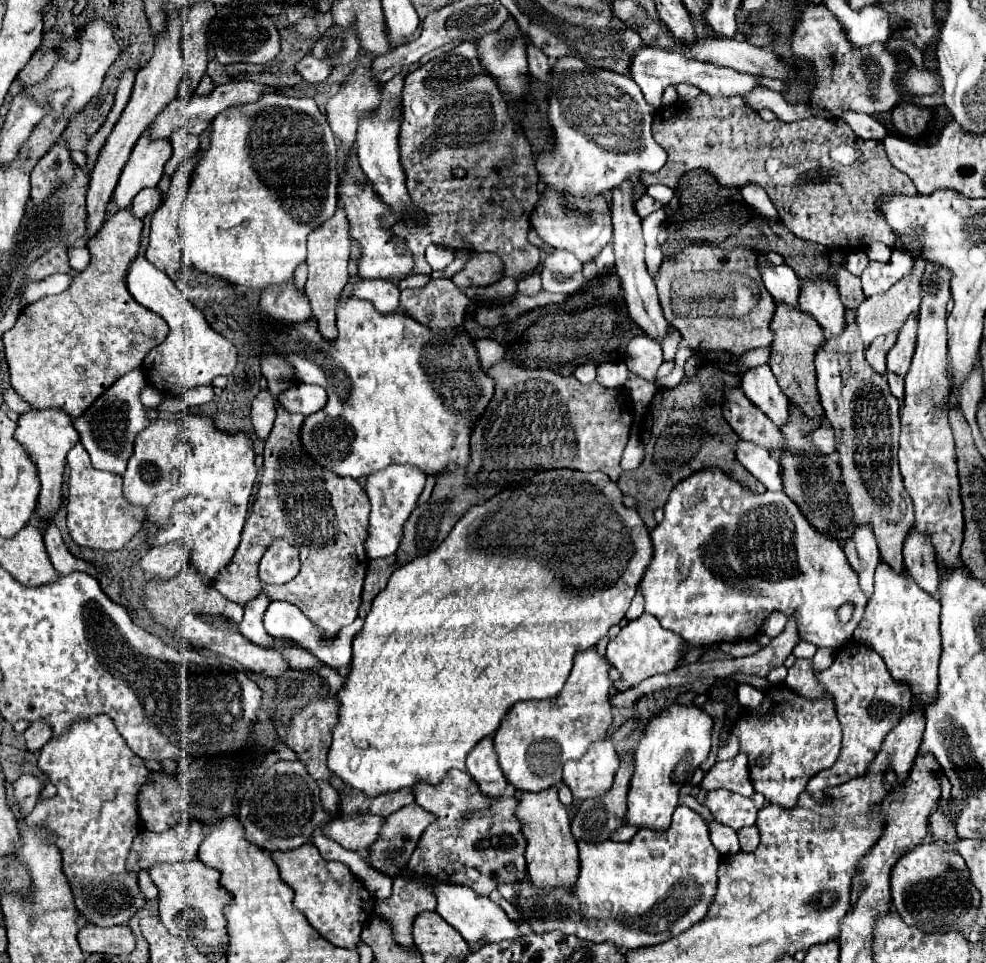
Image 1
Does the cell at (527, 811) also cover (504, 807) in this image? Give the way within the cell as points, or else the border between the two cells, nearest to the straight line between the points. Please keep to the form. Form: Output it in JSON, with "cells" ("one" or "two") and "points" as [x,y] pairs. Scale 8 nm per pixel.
{"cells":"two","points":[[517,799],[518,806],[515,810],[515,820],[519,821],[519,826],[521,828],[522,835],[526,840],[525,860],[527,867],[527,879]]}

